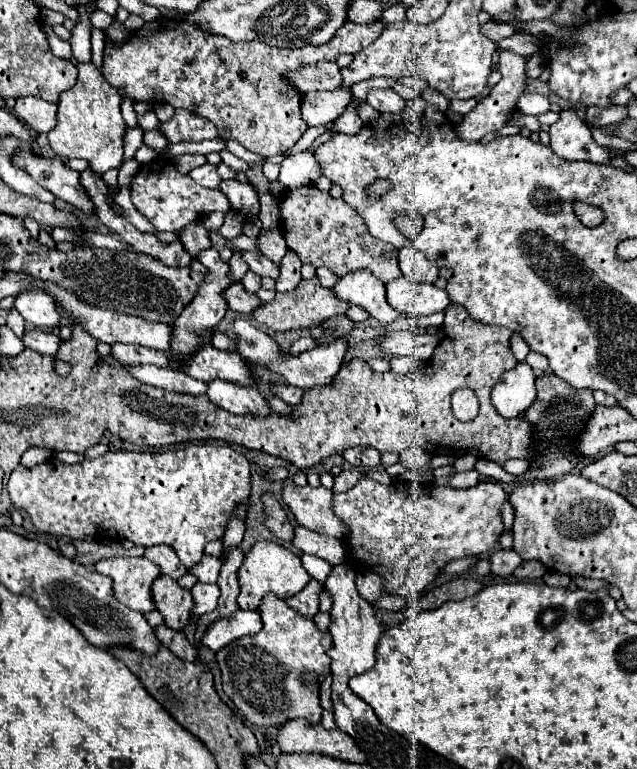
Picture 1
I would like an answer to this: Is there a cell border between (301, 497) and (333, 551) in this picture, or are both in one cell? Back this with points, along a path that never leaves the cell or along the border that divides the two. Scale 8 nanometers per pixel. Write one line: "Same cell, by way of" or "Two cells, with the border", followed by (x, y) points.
Two cells, with the border (299, 525), (324, 536), (343, 539)

